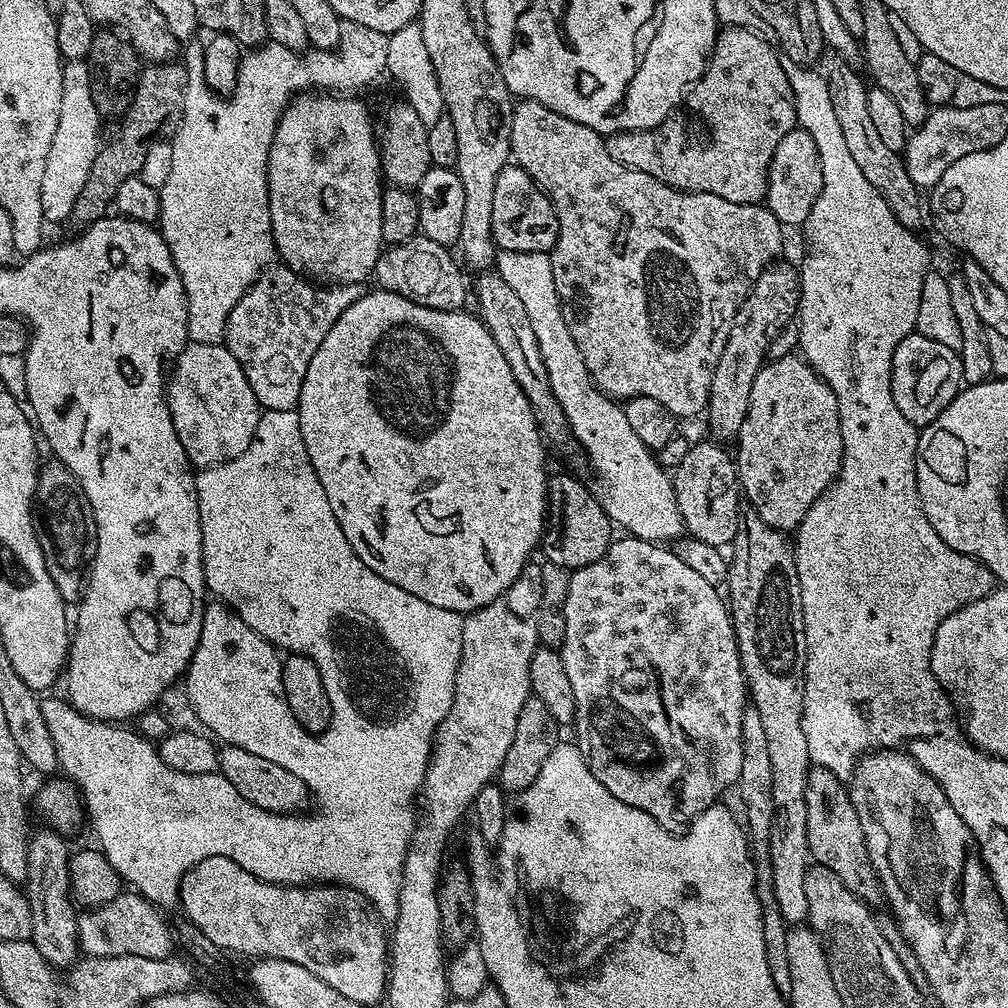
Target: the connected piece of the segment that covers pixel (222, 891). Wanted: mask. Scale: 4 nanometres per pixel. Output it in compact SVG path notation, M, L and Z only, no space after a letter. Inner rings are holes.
M225 856L202 858L180 880L179 911L202 930L211 942L225 947L232 954L241 952L251 958L285 960L306 966L310 974L318 974L322 982L330 982L338 994L346 994L353 1002L372 1006L385 999L388 986L390 940L385 925L368 899L353 888L317 882L311 886L271 884L259 880L250 870L242 870L238 862Z

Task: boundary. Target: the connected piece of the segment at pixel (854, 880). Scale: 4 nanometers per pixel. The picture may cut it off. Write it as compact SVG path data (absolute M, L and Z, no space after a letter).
M825 768L808 769L806 782L806 842L808 855L815 863L826 866L858 899L869 906L881 903L882 889L876 877L870 854L866 850L866 838L862 834L862 822L858 822L858 810L854 810L851 791L845 781Z

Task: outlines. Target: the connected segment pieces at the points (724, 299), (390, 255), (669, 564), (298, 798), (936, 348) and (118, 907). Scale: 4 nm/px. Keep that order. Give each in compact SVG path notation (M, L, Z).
M520 100L512 109L512 129L510 130L510 146L512 147L511 159L522 170L526 170L526 174L530 174L530 178L542 191L548 195L550 202L554 206L554 214L558 218L558 238L556 244L550 253L552 257L552 265L554 266L554 286L558 290L558 298L560 299L560 309L564 315L564 325L568 330L574 342L578 342L578 354L582 354L582 358L586 362L586 370L592 375L592 380L597 388L602 389L607 396L612 397L617 402L627 402L633 400L635 396L645 396L646 398L654 398L654 402L662 402L662 406L666 406L666 410L670 410L673 416L683 418L683 416L696 416L705 411L708 407L708 395L710 394L710 382L714 378L714 366L718 366L718 358L722 358L722 346L726 346L726 338L730 334L730 326L734 322L734 314L739 310L740 304L746 297L748 291L752 289L752 285L767 268L772 267L776 256L784 248L784 232L785 229L778 222L778 218L774 218L774 214L763 203L758 204L735 204L728 202L726 198L718 198L718 194L706 194L705 192L679 192L677 188L666 186L666 182L658 182L658 178L654 178L650 174L642 174L642 170L634 170L622 166L622 162L614 162L614 158L610 158L610 154L606 154L606 146L604 145L604 137L599 132L590 130L590 126L582 126L582 122L574 122L570 118L566 118L562 114L554 114L554 110L546 110L546 106L542 106L533 100Z
M417 234L406 242L381 251L374 280L380 283L377 285L383 291L402 294L402 298L410 298L410 302L418 302L418 306L430 306L430 310L461 311L467 300L469 303L470 284L464 281L465 269L458 263L457 257L448 252L451 251L445 245L430 242L430 238Z
M627 534L613 539L612 545L590 566L575 569L570 575L570 590L564 603L564 631L558 649L562 666L570 677L574 690L576 718L574 743L582 754L590 774L614 794L626 806L642 810L654 818L668 832L680 834L691 825L707 808L713 807L716 800L727 788L735 789L742 774L742 716L746 705L746 685L744 671L740 665L740 651L736 645L736 631L732 625L732 613L725 597L718 593L717 585L706 582L691 566L686 566L682 558L676 556L671 547L661 546L651 540L639 540Z
M225 743L218 752L220 775L226 778L226 782L230 782L230 786L234 786L234 790L238 790L238 794L242 794L242 798L246 798L246 802L267 812L303 813L310 804L310 793L304 784L303 775L296 773L295 776L290 769L284 767L283 763L275 764L266 758L258 758L251 747L239 748Z
M911 332L898 346L892 355L892 393L898 410L902 410L902 418L906 418L917 429L925 428L953 398L960 393L964 375L960 365L959 351L950 346L942 346L942 342L934 342L934 338L926 338L921 332Z
M135 890L121 891L118 898L97 908L81 911L78 922L80 952L90 956L137 956L166 958L173 955L174 941L165 913Z

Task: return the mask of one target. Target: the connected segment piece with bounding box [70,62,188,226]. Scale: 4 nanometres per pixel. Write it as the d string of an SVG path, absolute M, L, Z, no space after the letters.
M180 62L149 63L141 71L140 81L134 90L134 98L119 121L120 133L117 134L113 144L105 143L98 158L94 158L94 166L90 166L86 186L82 186L78 202L74 202L71 223L87 226L105 215L116 199L118 186L122 186L126 178L135 176L142 170L142 162L146 162L148 145L165 134L175 133L184 113L187 85L188 69Z

